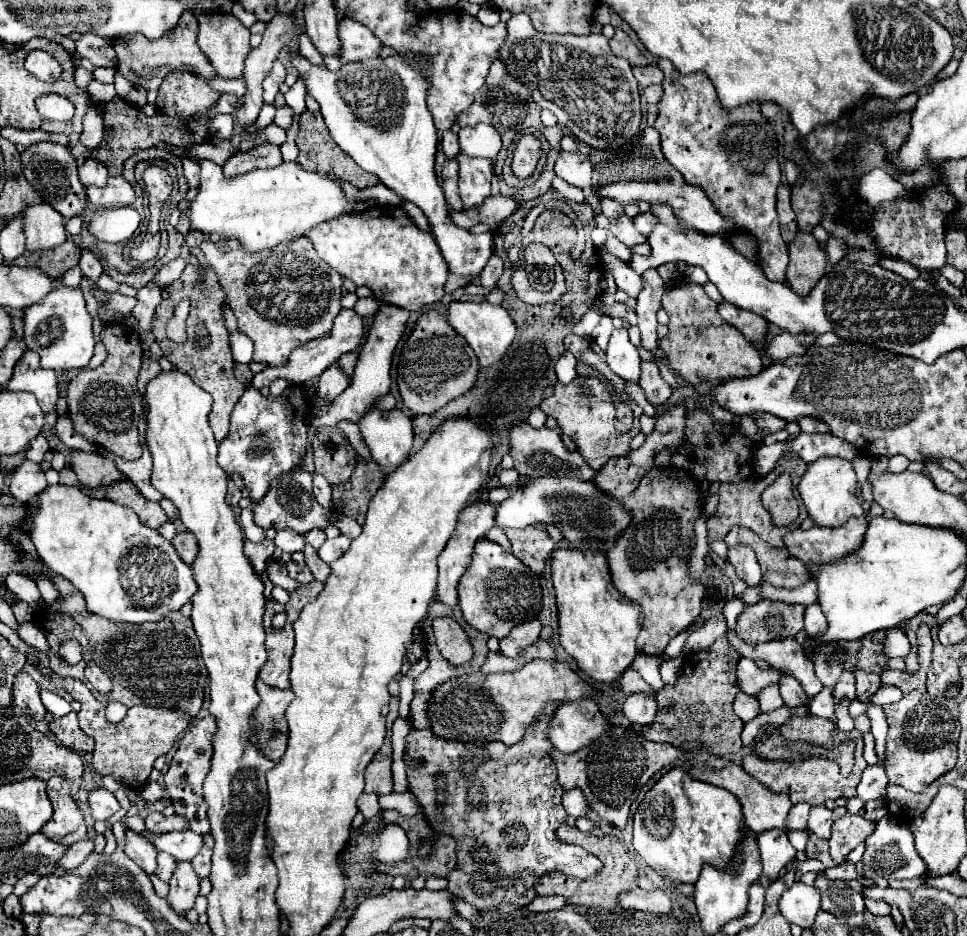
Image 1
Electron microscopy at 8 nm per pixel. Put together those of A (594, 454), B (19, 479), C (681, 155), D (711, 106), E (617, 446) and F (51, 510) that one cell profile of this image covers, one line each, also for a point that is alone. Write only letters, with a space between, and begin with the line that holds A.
A E
B
C D
F

